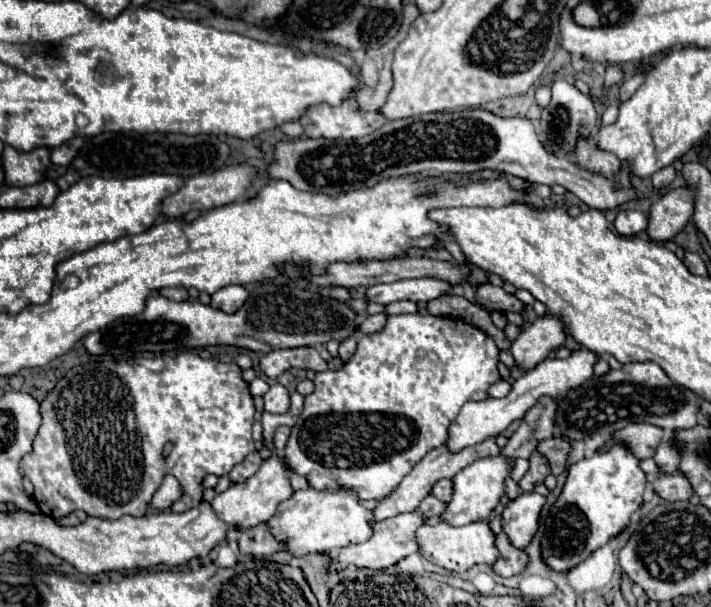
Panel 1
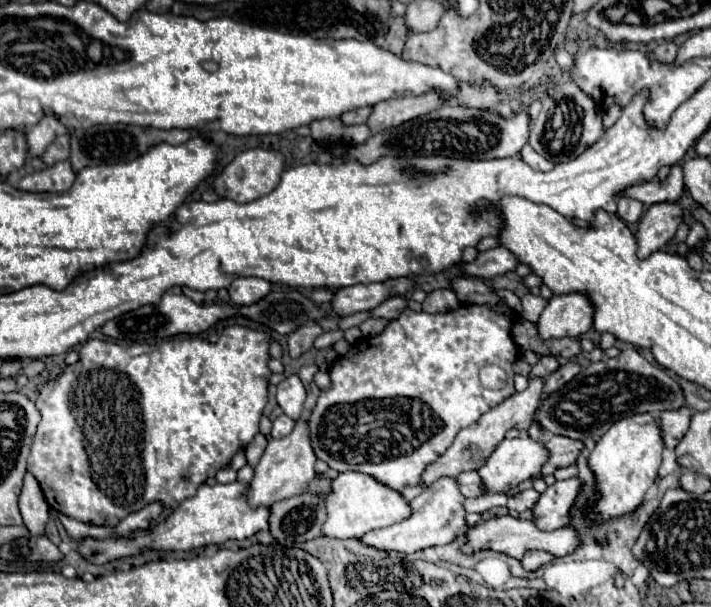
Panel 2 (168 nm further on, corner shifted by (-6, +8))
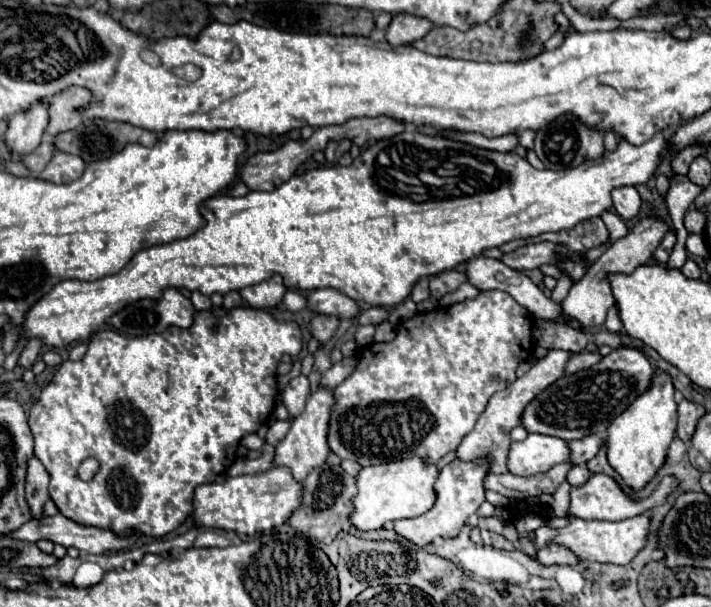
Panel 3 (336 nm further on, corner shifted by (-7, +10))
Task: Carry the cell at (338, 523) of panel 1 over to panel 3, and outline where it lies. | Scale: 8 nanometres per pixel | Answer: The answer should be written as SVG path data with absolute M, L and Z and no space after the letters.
M408 457L400 461L364 467L356 477L358 495L352 499L354 505L354 513L350 517L352 525L362 531L382 529L392 521L418 517L430 511L432 505L436 503L436 491L434 491L436 479L438 479L436 463L428 463L422 457Z

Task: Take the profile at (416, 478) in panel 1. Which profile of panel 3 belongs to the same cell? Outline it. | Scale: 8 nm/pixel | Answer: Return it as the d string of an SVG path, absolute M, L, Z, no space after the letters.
M552 349L548 351L548 355L544 359L540 359L526 375L518 377L514 383L506 385L506 389L502 391L496 391L484 413L480 415L476 427L472 433L468 433L460 447L458 447L458 459L464 459L464 461L474 461L476 457L484 457L484 455L490 455L494 459L492 463L492 473L508 473L508 465L506 465L506 459L508 459L508 451L510 451L510 429L520 425L520 413L524 411L524 405L528 405L540 391L544 391L548 385L552 385L556 379L560 379L564 375L564 367L568 363L572 353L568 351L560 351L560 349Z

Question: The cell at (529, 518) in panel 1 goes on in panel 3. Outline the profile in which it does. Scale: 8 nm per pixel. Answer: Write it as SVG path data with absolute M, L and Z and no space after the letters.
M592 475L586 485L582 485L582 487L572 487L572 493L570 493L572 501L570 501L568 513L570 513L572 517L580 517L580 519L624 521L624 519L642 515L642 513L646 513L648 509L652 509L652 507L656 507L656 505L666 503L668 495L670 495L676 487L678 487L678 479L672 477L672 475L666 475L666 477L660 481L660 485L652 491L650 497L636 501L636 499L632 499L628 493L624 493L622 487L620 487L612 477L608 477L608 475Z

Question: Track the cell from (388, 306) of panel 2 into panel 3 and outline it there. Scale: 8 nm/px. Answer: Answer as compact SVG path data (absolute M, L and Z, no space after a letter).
M370 307L370 309L364 309L364 311L358 315L358 323L360 323L360 325L368 325L368 323L378 325L378 323L386 321L386 317L388 317L388 311L386 311L386 309Z

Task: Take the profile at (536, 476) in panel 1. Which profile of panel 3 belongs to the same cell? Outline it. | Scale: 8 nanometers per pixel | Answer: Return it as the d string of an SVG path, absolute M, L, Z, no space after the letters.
M588 435L588 437L584 437L584 439L576 439L576 441L568 443L570 449L572 449L570 461L572 461L574 465L584 465L586 461L590 461L590 459L598 453L598 449L602 447L602 443L604 443L604 441L602 441L598 435Z

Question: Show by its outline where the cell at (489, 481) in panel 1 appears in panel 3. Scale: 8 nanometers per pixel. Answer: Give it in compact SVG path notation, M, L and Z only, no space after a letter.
M532 433L524 441L512 443L508 455L508 469L514 475L530 477L536 473L544 473L568 459L570 447L564 439Z

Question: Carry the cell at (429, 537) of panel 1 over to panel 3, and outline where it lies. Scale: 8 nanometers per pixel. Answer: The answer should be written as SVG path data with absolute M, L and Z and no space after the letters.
M640 515L632 517L628 521L586 521L586 519L570 519L570 525L564 529L550 529L548 525L540 527L536 531L536 545L542 549L550 541L556 541L560 545L566 545L572 549L580 559L586 561L596 561L596 563L614 563L614 565L628 565L646 545L646 539L650 535L650 517Z

